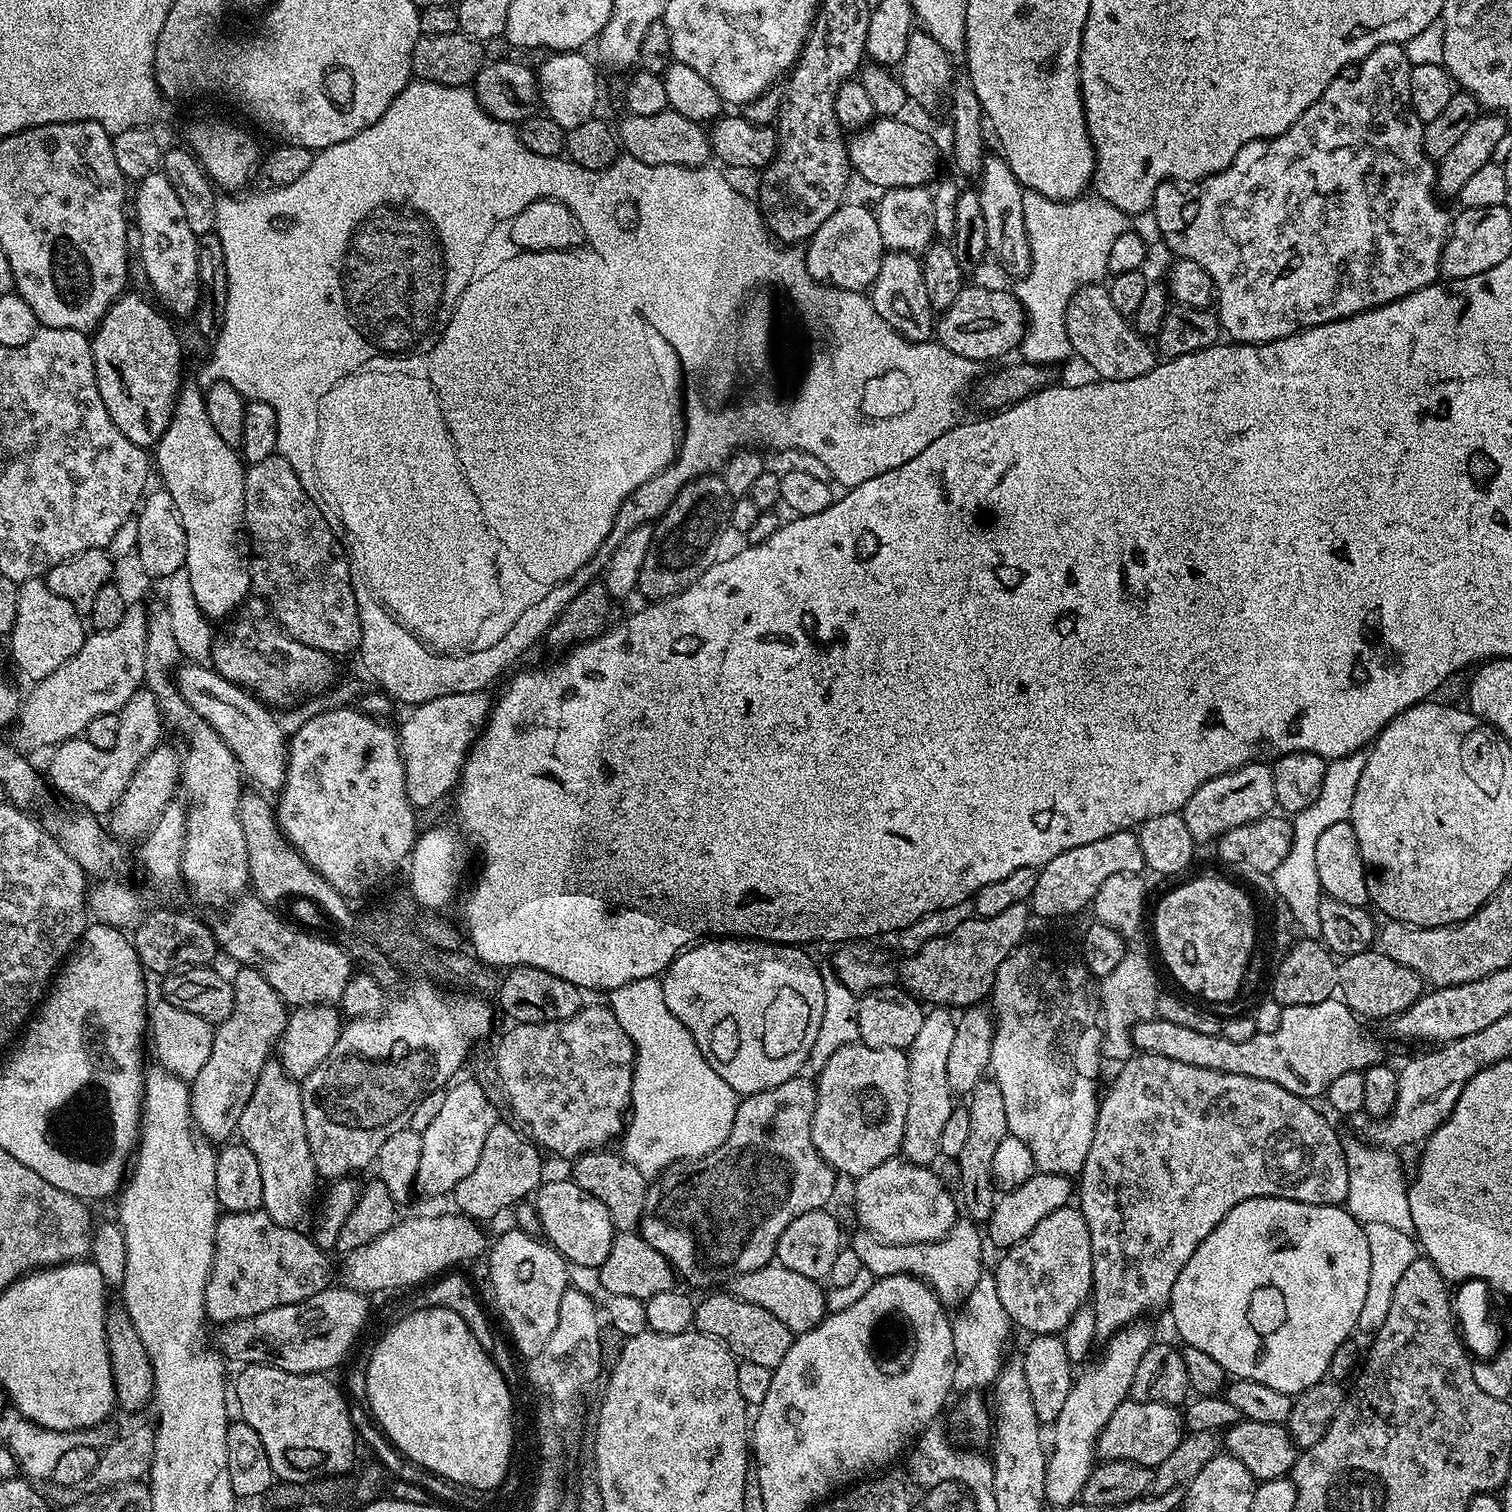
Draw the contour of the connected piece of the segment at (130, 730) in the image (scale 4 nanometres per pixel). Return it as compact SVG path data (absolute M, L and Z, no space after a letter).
M141 686L137 692L130 694L130 702L120 707L118 715L118 739L110 750L98 750L98 746L94 746L86 738L77 738L55 745L51 753L52 761L48 764L48 772L46 771L47 783L51 787L53 784L66 799L76 803L73 805L79 806L89 814L111 812L112 807L122 798L126 786L130 786L134 770L138 770L138 766L162 740L158 698L154 698L147 686Z

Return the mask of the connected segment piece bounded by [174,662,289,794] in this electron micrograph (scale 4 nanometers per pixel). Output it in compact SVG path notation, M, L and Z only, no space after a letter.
M184 662L179 665L178 671L175 673L174 679L176 681L176 689L182 694L182 698L186 698L186 702L189 704L190 707L196 711L199 716L204 719L213 728L219 736L226 742L226 746L230 751L232 751L232 757L240 763L240 771L243 773L245 777L248 776L250 779L253 780L255 787L257 789L263 790L265 793L272 792L272 794L279 793L280 789L284 787L284 782L286 780L286 766L288 765L288 746L289 741L286 739L286 732L284 736L284 728L282 725L279 724L278 721L272 717L273 709L269 707L269 705L259 701L256 699L255 696L252 695L247 689L241 687L240 685L236 684L234 681L230 681L226 679L225 676L220 676L216 673L215 668L209 666L208 664L193 664L191 662Z

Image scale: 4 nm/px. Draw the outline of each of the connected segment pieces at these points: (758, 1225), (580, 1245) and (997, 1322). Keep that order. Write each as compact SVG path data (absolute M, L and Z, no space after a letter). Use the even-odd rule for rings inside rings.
M791 1076L782 1086L743 1097L736 1105L734 1124L722 1146L697 1159L691 1167L661 1172L647 1185L639 1235L672 1263L689 1289L712 1290L733 1276L773 1263L782 1230L802 1214L821 1211L835 1194L838 1173L818 1154L812 1141L816 1085L806 1076Z
M571 1178L545 1179L534 1193L534 1205L543 1239L557 1248L569 1265L599 1270L602 1262L606 1262L606 1254L610 1254L614 1235L610 1210L598 1198L586 1194Z
M980 1275L974 1290L970 1290L970 1294L955 1309L951 1321L956 1359L953 1389L960 1394L972 1394L977 1390L984 1390L980 1388L987 1389L995 1385L1006 1359L1004 1347L1008 1344L1008 1331L1013 1331L1014 1328L1006 1309L1002 1306L1002 1301L998 1298L995 1275Z

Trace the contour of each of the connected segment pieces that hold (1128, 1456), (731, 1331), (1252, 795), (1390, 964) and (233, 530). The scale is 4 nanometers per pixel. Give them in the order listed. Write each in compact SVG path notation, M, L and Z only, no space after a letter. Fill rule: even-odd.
M1127 1399L1121 1402L1118 1410L1114 1410L1110 1422L1106 1422L1100 1432L1096 1454L1101 1461L1126 1460L1130 1464L1141 1464L1154 1470L1170 1458L1174 1446L1178 1446L1185 1434L1184 1417L1179 1407Z
M716 1290L705 1296L708 1297L701 1304L699 1301L694 1308L695 1331L705 1332L707 1336L721 1340L737 1361L754 1362L758 1366L773 1369L780 1365L782 1358L786 1358L786 1350L790 1350L794 1333L782 1326L782 1322L778 1322L778 1318L774 1318L770 1310L742 1302L737 1296L724 1290Z
M1261 762L1235 768L1198 786L1198 790L1190 794L1190 802L1186 802L1182 815L1197 845L1204 846L1219 840L1226 830L1234 830L1234 826L1246 826L1246 822L1261 820L1275 808L1272 770L1267 763Z
M1376 948L1343 957L1336 968L1336 984L1344 1004L1361 1019L1391 1019L1405 1012L1424 992L1424 981L1416 972L1394 962Z
M195 382L185 383L176 396L170 426L154 446L154 468L164 479L162 487L174 498L186 530L184 567L190 574L194 602L209 621L231 617L252 592L250 541L244 526L246 465L239 451L222 442L210 426L204 389Z

